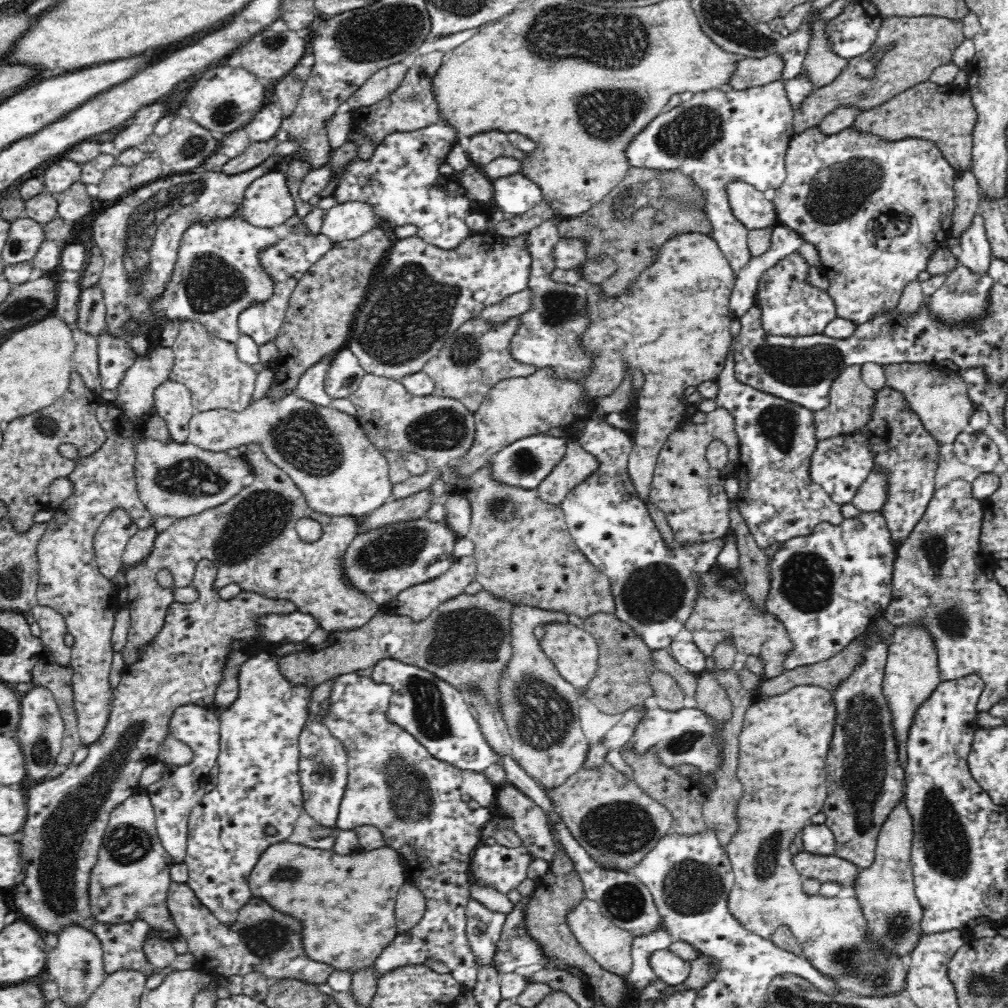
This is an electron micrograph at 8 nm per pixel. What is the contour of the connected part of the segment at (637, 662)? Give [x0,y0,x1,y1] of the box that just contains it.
[583,612,657,715]

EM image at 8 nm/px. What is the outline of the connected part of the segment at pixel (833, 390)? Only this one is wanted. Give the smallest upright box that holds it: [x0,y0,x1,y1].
[814,364,876,440]

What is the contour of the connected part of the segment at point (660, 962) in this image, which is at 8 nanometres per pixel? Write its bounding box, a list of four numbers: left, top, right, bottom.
[649,949,691,985]

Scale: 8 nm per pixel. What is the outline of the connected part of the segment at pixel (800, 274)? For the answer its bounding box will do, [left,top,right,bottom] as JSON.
[757,254,837,336]

